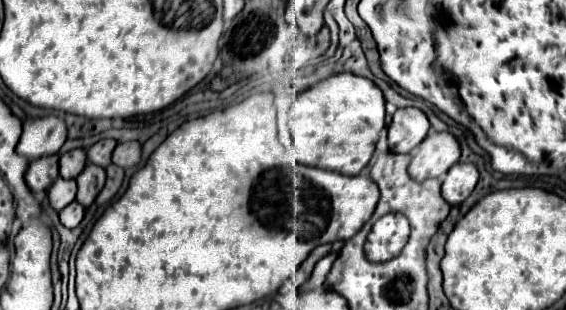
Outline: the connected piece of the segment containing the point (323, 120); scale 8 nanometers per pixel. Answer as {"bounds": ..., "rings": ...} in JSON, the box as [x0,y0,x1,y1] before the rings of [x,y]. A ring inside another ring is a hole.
{"bounds":[289,73,385,175],"rings":[[[353,73],[331,75],[297,95],[289,111],[289,127],[299,163],[341,175],[359,175],[373,157],[379,133],[385,127],[385,97],[365,77]]]}

